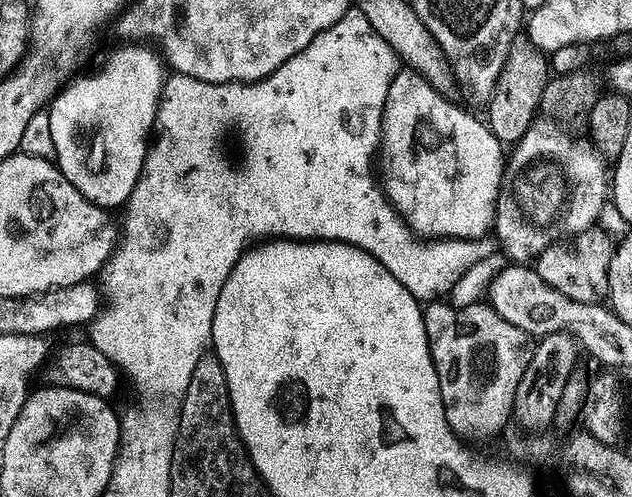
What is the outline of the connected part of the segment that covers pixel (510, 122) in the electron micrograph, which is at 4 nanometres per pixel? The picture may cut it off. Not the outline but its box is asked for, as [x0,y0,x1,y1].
[487,38,551,146]

